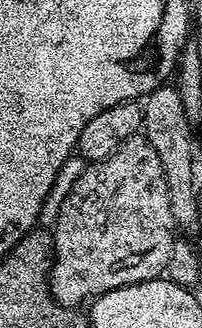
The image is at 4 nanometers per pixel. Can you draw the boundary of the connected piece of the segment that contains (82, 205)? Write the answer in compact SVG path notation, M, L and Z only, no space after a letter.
M132 135L103 161L88 163L73 190L69 190L69 198L61 202L61 214L57 214L53 235L55 261L51 264L51 293L67 308L79 308L121 286L160 279L168 271L177 241L177 227L170 209L165 170L157 150L145 135Z

